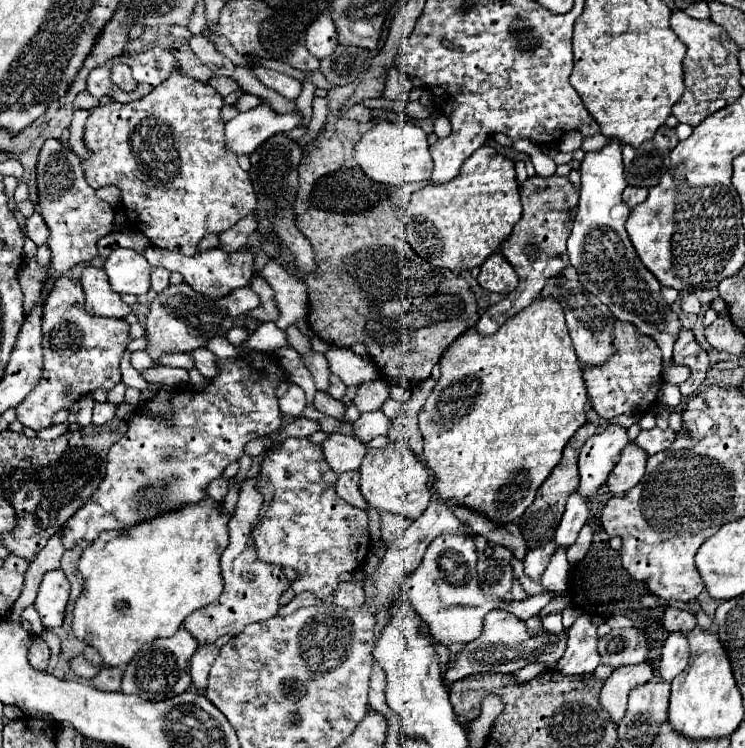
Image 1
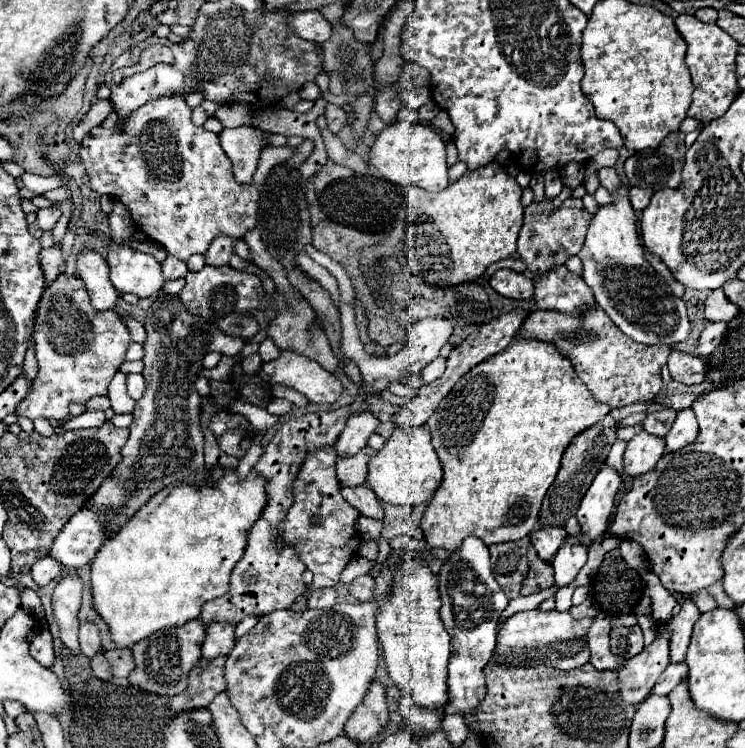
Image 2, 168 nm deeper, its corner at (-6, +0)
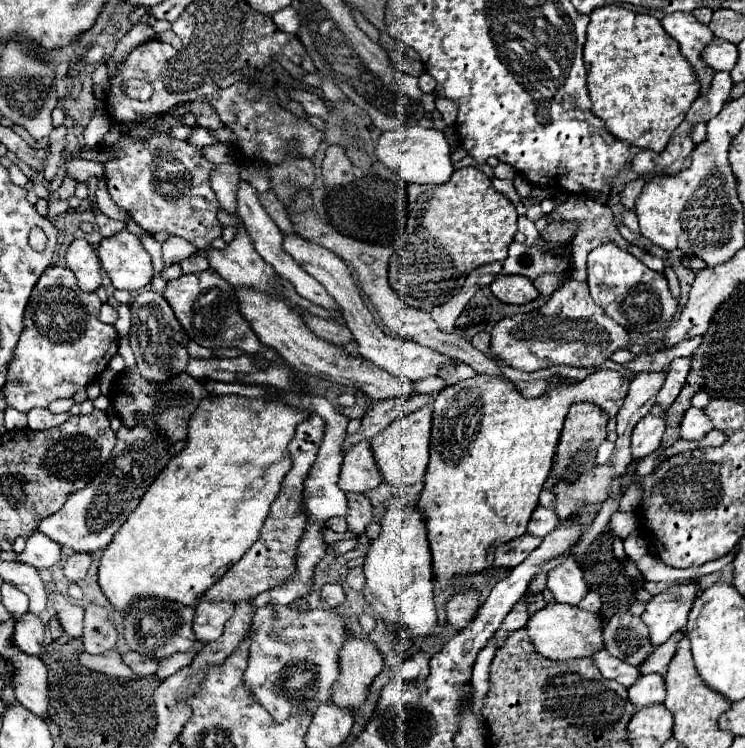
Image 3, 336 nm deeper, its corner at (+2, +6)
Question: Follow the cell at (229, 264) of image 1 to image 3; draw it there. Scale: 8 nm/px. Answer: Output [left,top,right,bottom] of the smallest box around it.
[164,269,264,353]

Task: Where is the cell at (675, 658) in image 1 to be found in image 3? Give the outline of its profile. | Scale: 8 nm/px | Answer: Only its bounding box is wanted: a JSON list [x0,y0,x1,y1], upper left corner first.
[628,675,664,709]

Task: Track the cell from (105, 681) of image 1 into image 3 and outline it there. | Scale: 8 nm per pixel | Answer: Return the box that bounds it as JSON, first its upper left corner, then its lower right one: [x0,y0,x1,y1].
[82,603,118,655]

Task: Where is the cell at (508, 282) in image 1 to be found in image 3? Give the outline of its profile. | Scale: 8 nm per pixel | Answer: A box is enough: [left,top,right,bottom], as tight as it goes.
[490,275,540,305]

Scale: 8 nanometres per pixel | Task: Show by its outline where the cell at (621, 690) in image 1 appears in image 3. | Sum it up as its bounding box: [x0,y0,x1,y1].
[642,583,698,647]

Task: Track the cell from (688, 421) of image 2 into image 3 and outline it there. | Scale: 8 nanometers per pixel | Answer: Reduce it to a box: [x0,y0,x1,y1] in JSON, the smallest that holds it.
[680,407,712,439]

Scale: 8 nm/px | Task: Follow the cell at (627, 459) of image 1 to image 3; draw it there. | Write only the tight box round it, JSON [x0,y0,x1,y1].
[632,415,666,459]

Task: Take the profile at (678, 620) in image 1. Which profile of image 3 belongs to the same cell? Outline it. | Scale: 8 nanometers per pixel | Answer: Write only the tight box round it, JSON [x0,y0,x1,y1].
[640,633,682,677]

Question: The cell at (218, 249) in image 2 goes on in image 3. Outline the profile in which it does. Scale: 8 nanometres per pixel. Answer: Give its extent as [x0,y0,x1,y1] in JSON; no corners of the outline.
[180,253,210,275]

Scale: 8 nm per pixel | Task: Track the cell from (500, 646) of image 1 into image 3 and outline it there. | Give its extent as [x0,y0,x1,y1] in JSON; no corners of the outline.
[526,603,604,659]

